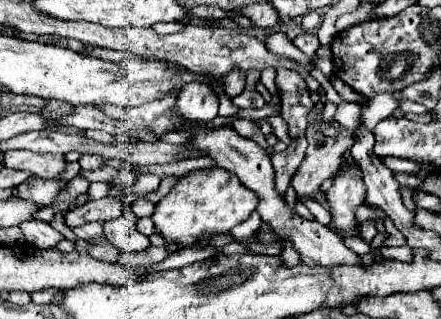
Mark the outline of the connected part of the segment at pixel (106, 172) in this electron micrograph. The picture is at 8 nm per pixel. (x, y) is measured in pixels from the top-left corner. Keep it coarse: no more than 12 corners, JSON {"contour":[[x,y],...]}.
{"contour":[[113,167],[79,171],[87,181],[109,181],[117,175]]}

